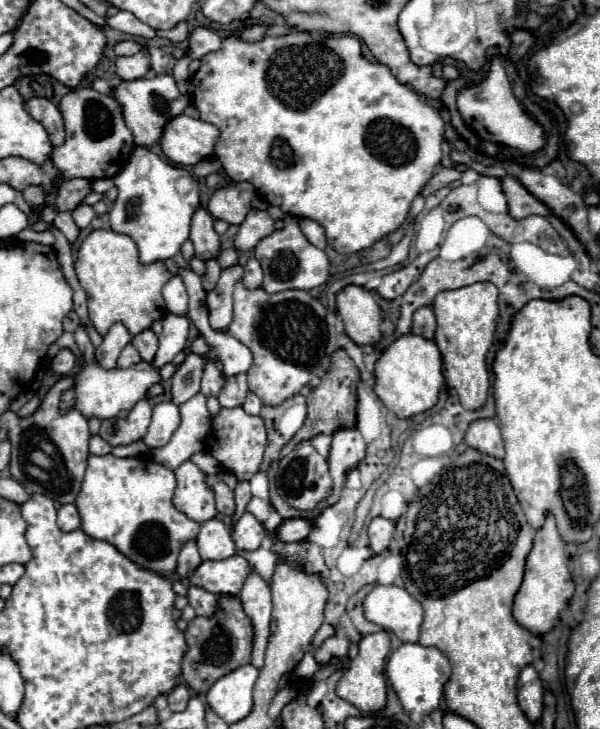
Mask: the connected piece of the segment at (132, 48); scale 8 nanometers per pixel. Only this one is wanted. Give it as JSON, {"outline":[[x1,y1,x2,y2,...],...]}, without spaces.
{"outline":[[121,40,121,42,115,44,115,54,117,54,117,56,131,56,131,54,139,52,141,48,143,48,143,46,137,44,135,40]]}

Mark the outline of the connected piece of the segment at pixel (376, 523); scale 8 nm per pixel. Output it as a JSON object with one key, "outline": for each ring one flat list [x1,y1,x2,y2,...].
{"outline":[[381,516,371,520,367,534,369,534,369,546,373,548,375,554,381,554,383,550,389,548,391,540,393,540,393,532,395,532,393,520,387,520,387,518,381,518]]}

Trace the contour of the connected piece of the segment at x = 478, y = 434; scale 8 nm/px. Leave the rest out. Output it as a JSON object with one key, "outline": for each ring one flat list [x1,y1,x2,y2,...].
{"outline":[[479,418,471,422,465,432,465,444,479,452,487,452,495,458,503,458,505,454,501,428,495,418]]}

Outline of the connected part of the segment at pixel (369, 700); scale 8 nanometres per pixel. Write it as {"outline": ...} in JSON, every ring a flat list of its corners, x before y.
{"outline":[[379,630,375,634,367,634,359,642,359,654,355,660,351,660,349,668,343,672,341,680,337,682,337,694,343,696,343,700,355,704,361,712,375,712,381,710,387,702,387,688,385,688,385,676,383,666,389,656,389,634,385,630]]}

